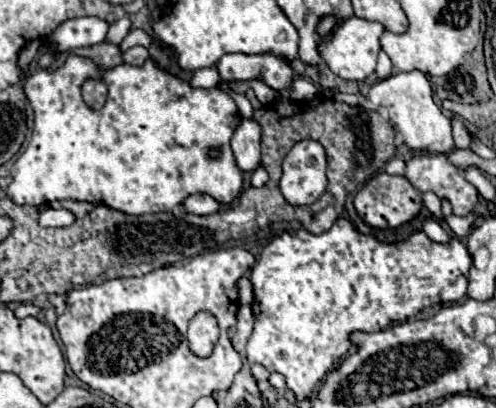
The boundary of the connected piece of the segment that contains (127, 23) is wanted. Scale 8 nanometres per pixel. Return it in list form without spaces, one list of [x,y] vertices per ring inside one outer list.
[[[127,17],[113,22],[110,24],[107,32],[106,41],[108,43],[119,45],[129,33],[131,25],[132,23]]]

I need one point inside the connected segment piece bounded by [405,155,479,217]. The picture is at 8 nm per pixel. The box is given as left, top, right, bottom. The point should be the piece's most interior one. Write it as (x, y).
(434, 173)

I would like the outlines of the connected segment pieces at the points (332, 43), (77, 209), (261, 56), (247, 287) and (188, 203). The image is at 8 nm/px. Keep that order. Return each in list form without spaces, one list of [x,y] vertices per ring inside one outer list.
[[[349,17],[333,33],[321,39],[321,43],[317,45],[317,51],[321,59],[327,63],[327,67],[341,79],[363,81],[367,75],[375,71],[377,53],[379,53],[379,37],[383,31],[385,27],[381,23],[373,23],[373,21],[359,19],[359,17]]]
[[[65,201],[65,203],[55,203],[61,209],[69,209],[75,217],[85,217],[87,213],[91,213],[95,209],[93,203],[79,203],[79,201]]]
[[[227,53],[217,61],[217,71],[225,83],[261,79],[275,91],[285,89],[293,81],[291,63],[273,53]]]
[[[241,277],[237,281],[237,291],[239,291],[239,303],[241,305],[251,305],[253,303],[253,285],[249,277]]]
[[[195,193],[195,195],[189,195],[183,203],[183,209],[187,213],[195,213],[195,215],[207,215],[207,213],[215,213],[221,205],[209,197],[209,195],[201,195],[201,193]]]

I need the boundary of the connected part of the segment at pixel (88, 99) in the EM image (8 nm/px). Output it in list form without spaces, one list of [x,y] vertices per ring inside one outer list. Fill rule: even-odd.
[[[85,81],[83,85],[83,101],[91,107],[91,109],[101,109],[107,101],[107,87],[101,81]]]

